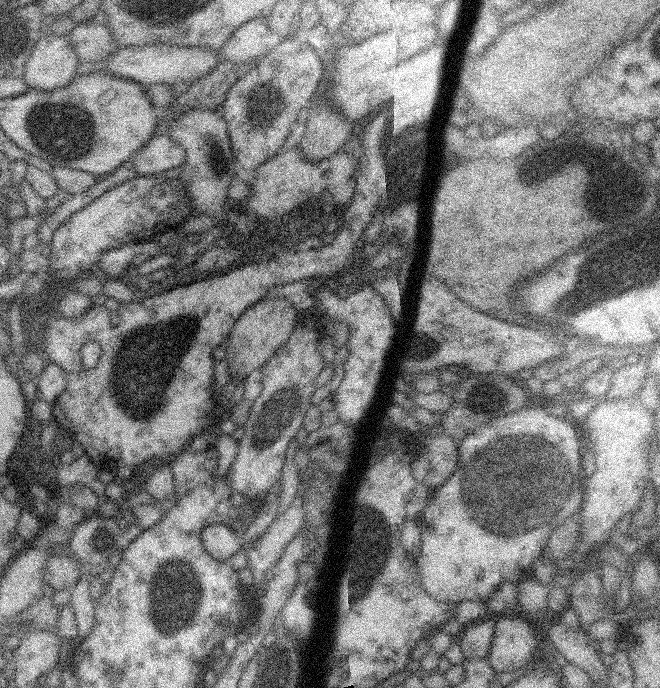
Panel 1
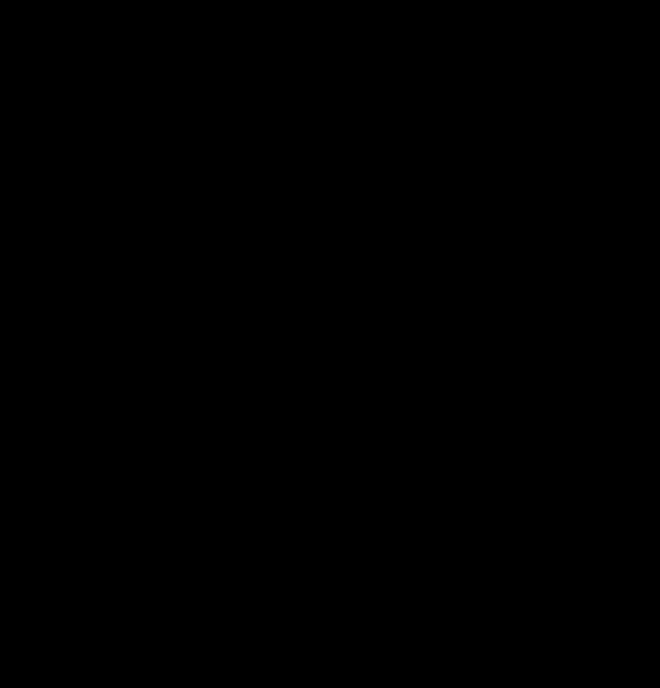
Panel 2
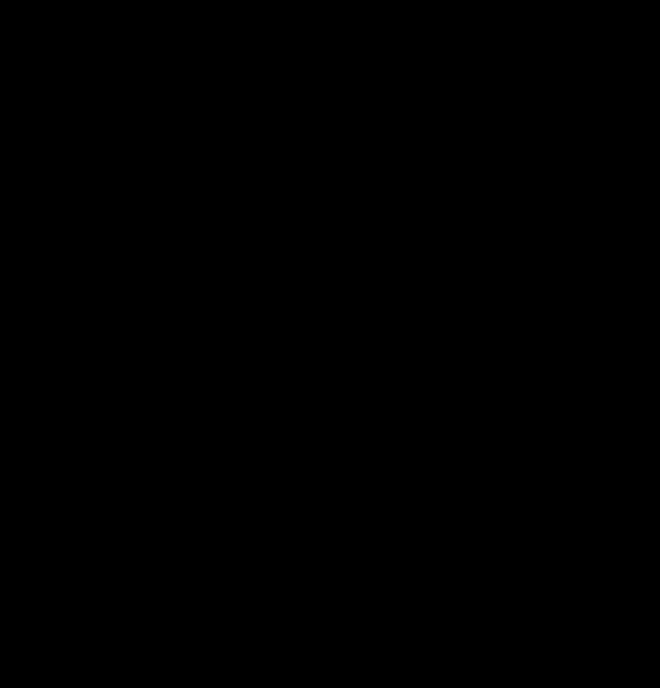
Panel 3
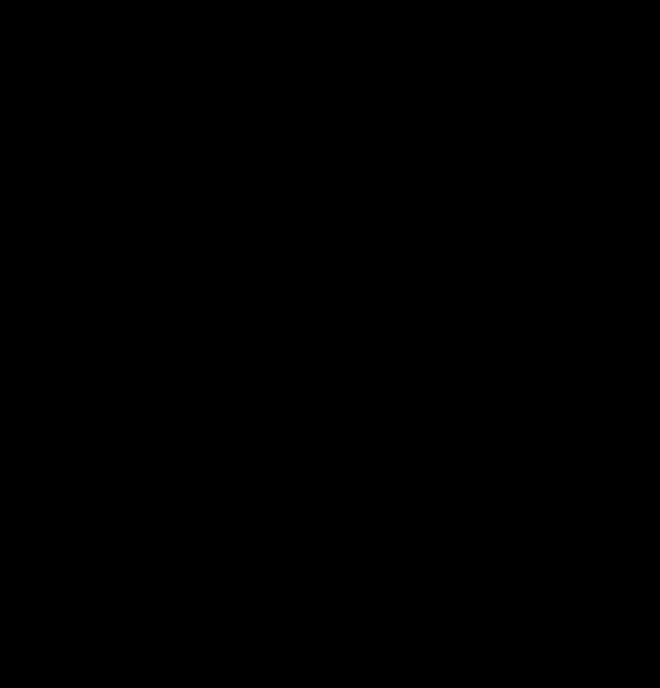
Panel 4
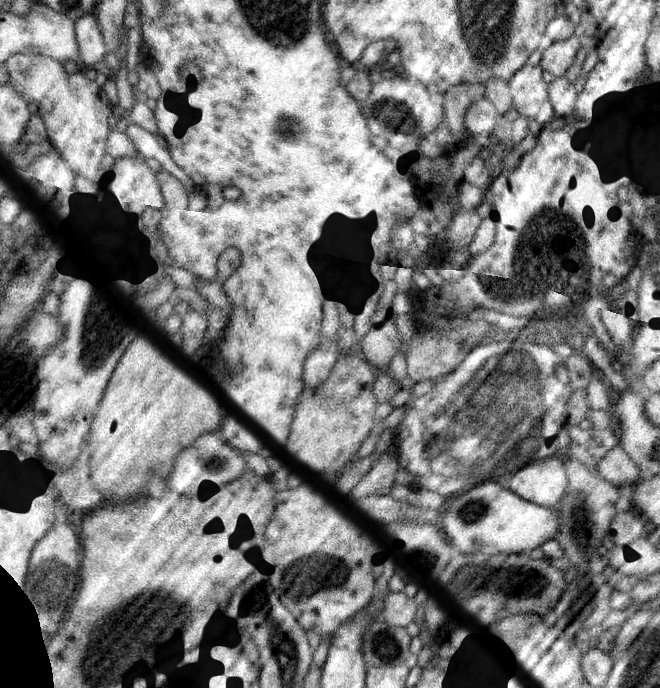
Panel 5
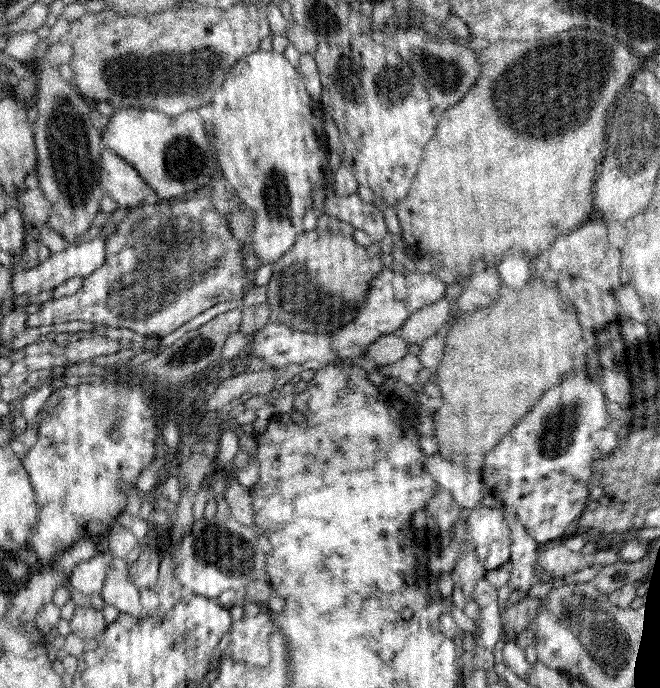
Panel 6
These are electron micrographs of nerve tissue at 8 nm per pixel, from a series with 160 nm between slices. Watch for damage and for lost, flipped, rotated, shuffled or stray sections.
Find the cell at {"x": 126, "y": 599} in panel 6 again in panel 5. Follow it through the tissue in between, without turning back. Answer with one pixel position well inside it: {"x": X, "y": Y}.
{"x": 529, "y": 96}

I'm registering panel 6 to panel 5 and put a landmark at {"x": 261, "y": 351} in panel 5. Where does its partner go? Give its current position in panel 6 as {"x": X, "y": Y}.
{"x": 365, "y": 351}

